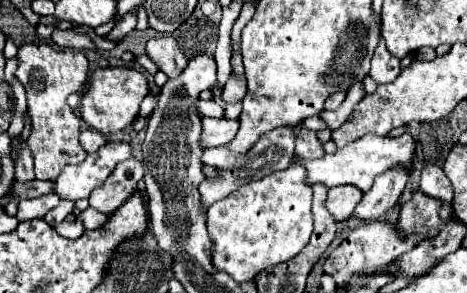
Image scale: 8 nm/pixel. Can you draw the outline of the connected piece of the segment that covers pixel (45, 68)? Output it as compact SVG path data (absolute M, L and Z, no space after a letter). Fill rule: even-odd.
M34 42L20 46L18 58L20 58L20 66L18 66L16 76L22 82L22 86L26 88L28 118L30 118L30 124L32 124L32 132L30 132L30 138L26 140L26 144L30 148L30 152L32 152L32 158L34 158L36 178L38 180L56 180L64 166L80 164L86 158L86 150L82 148L82 144L78 140L78 136L80 136L80 118L68 106L66 98L86 84L88 60L78 50L54 50L50 44L34 44Z

